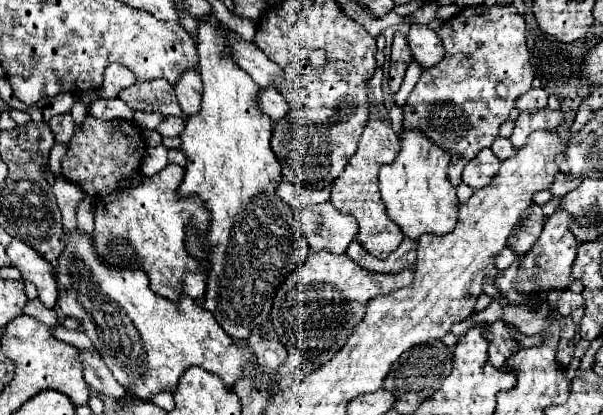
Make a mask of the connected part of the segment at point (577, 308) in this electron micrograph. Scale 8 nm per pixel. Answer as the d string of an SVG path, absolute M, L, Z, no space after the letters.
M574 282L566 292L548 292L546 304L560 316L572 316L576 330L580 328L580 320L584 314L584 298L580 282Z

